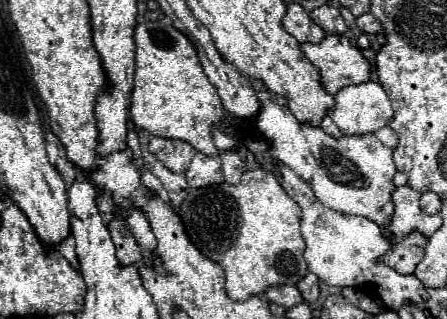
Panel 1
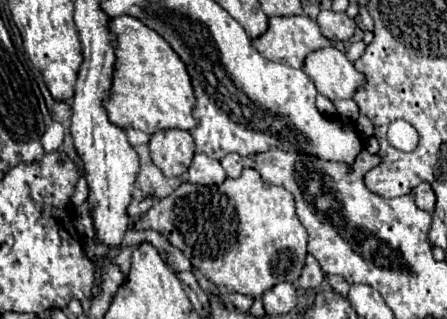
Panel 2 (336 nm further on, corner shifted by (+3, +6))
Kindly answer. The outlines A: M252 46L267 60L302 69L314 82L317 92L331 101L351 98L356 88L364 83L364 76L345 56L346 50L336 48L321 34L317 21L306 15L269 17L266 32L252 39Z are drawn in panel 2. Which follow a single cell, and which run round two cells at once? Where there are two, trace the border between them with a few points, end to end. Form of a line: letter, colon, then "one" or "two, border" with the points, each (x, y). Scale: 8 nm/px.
A: two, border (333, 44), (312, 50), (305, 57), (302, 68)

